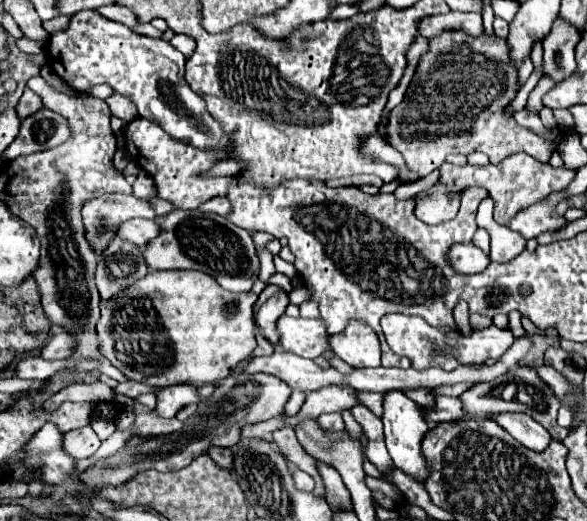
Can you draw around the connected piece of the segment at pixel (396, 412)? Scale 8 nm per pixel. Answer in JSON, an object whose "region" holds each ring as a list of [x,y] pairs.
{"region":[[[392,390],[386,394],[384,398],[384,436],[386,436],[386,448],[394,460],[394,466],[398,470],[402,470],[404,474],[408,474],[410,478],[414,478],[416,482],[424,484],[430,476],[428,466],[426,466],[426,458],[422,454],[422,438],[428,432],[428,426],[422,418],[422,412],[418,410],[418,406],[414,406],[414,402],[410,402],[410,398],[406,398],[400,390]]]}

